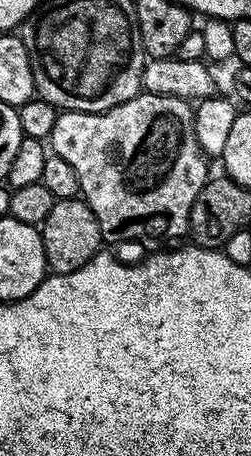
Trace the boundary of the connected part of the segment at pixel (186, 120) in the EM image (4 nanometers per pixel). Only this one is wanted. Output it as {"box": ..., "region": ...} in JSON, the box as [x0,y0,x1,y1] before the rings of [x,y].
{"box":[50,91,210,242],"region":[[[141,91],[134,99],[130,99],[113,109],[107,109],[105,113],[69,113],[64,111],[57,116],[54,131],[50,138],[51,152],[56,153],[62,159],[66,159],[66,163],[70,163],[70,167],[74,167],[74,171],[78,171],[78,183],[80,184],[82,199],[88,204],[90,211],[94,211],[105,242],[160,241],[163,237],[180,237],[183,233],[185,236],[189,232],[188,220],[190,219],[190,211],[194,207],[194,199],[198,199],[202,187],[210,179],[210,172],[208,173],[210,161],[200,150],[200,144],[194,131],[193,112],[193,106],[187,101],[170,95],[154,95]]]}

